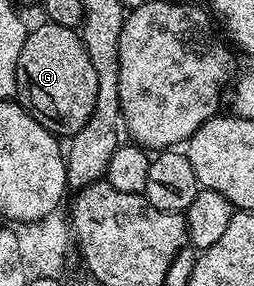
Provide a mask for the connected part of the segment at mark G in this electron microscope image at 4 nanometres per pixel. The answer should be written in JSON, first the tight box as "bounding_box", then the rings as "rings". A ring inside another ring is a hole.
{"bounding_box":[16,21,98,137],"rings":[[[49,21],[42,23],[41,27],[33,26],[29,30],[22,45],[22,53],[18,57],[16,70],[18,99],[53,135],[71,137],[78,133],[78,129],[82,129],[82,125],[86,125],[86,121],[90,121],[90,113],[94,113],[94,101],[98,97],[98,73],[94,73],[90,53],[86,53],[83,38],[75,30]]]}

